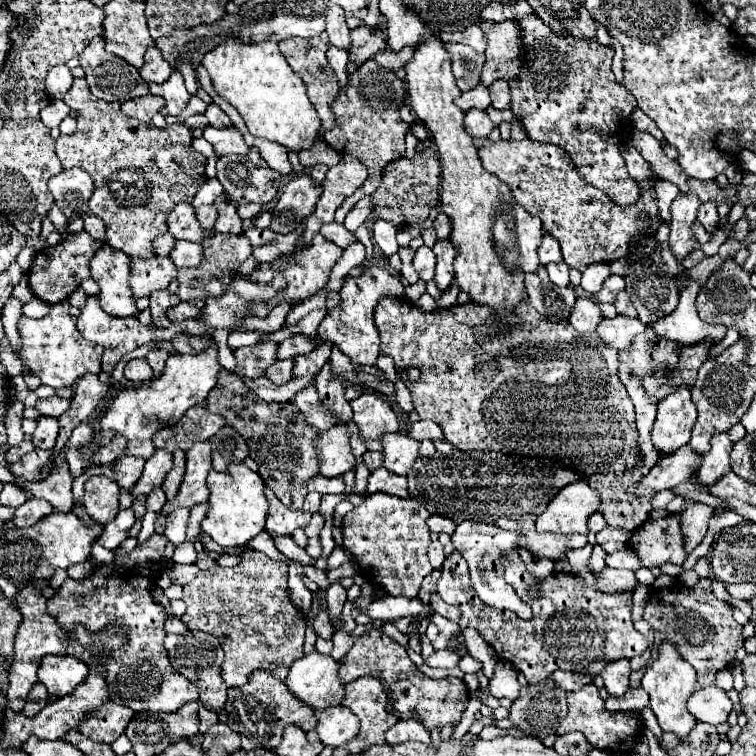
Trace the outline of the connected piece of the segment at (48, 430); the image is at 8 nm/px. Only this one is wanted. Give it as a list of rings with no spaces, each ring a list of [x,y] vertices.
[[[41,416],[39,422],[37,422],[37,428],[33,432],[33,446],[49,450],[55,444],[55,440],[57,440],[57,432],[59,432],[57,418]]]

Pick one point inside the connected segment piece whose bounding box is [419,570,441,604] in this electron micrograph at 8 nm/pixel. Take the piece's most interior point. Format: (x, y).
(429, 583)

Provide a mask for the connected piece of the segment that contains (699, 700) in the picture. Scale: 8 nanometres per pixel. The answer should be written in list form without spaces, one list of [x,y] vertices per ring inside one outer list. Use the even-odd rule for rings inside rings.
[[[711,684],[711,686],[707,686],[703,690],[695,690],[691,694],[691,698],[687,700],[687,710],[695,720],[719,726],[719,724],[727,722],[729,712],[733,710],[733,704],[731,704],[727,692],[723,692],[721,688]]]

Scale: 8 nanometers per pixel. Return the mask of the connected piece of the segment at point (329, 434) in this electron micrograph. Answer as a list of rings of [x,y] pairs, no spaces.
[[[333,426],[329,430],[319,432],[317,438],[319,452],[319,474],[333,478],[341,476],[355,466],[355,456],[349,448],[347,426]]]

